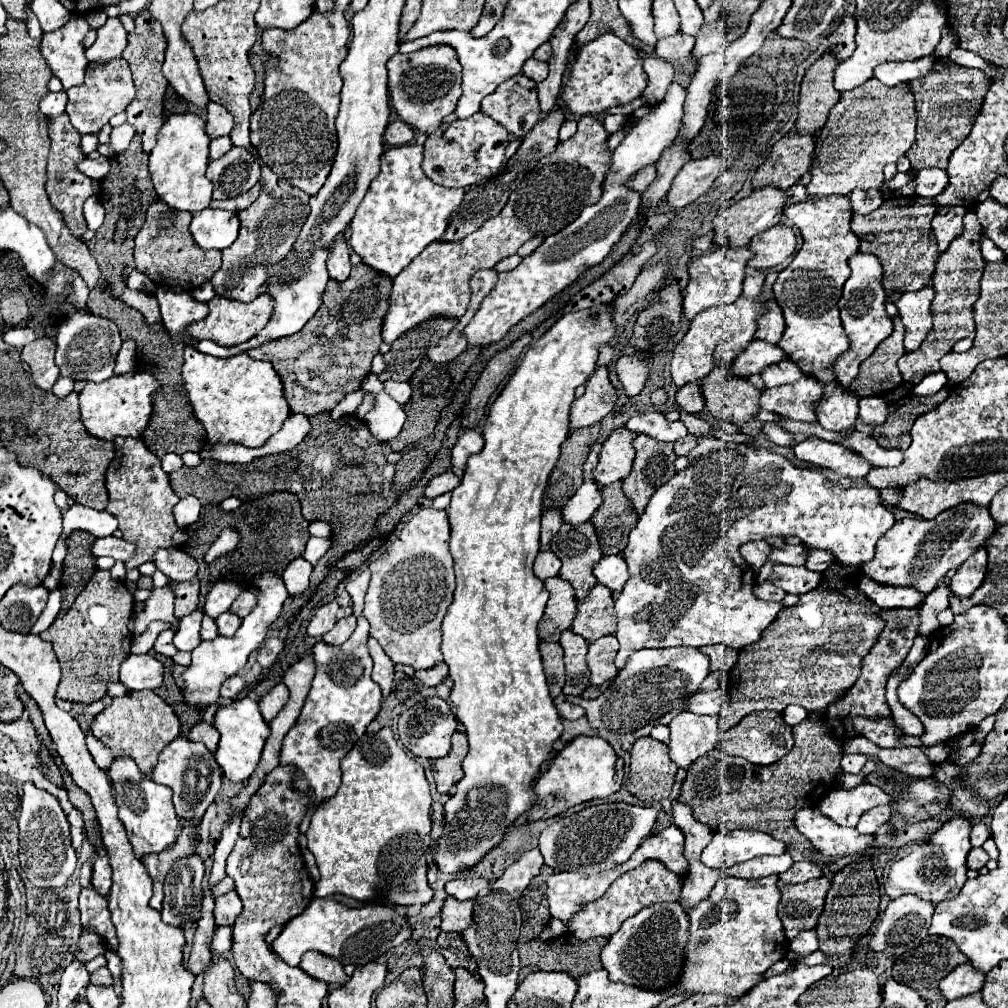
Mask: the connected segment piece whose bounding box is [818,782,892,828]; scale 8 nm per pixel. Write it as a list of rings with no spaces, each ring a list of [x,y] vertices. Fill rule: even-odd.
[[[862,782],[850,790],[836,788],[826,792],[818,808],[824,816],[828,816],[838,826],[852,828],[858,824],[862,812],[880,804],[892,804],[892,796],[886,792],[878,792],[878,786],[872,786],[870,782]]]

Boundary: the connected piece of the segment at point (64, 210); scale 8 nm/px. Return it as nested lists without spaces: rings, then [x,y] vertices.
[[[66,114],[50,120],[50,140],[52,140],[52,146],[50,146],[50,154],[48,154],[46,192],[48,192],[52,206],[62,214],[72,236],[82,238],[82,234],[88,230],[84,214],[82,214],[82,204],[86,202],[86,198],[90,198],[94,194],[94,180],[90,180],[88,176],[80,174],[76,170],[76,164],[80,160],[84,160],[84,154],[80,152],[80,134],[70,126],[70,120]]]

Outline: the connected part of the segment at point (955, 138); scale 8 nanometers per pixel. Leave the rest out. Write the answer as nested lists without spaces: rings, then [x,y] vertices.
[[[936,58],[932,70],[926,76],[906,84],[916,98],[918,112],[916,142],[906,152],[906,156],[912,162],[912,172],[918,172],[928,166],[944,168],[948,164],[948,156],[960,146],[960,140],[968,136],[974,118],[980,112],[990,82],[992,80],[982,70],[958,66],[948,58]]]

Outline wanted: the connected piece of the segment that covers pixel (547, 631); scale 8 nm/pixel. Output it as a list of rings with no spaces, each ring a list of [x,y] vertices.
[[[560,576],[548,578],[544,586],[550,592],[550,598],[546,604],[546,612],[538,624],[538,636],[544,642],[556,642],[560,634],[570,628],[578,602],[574,598],[572,586]]]

